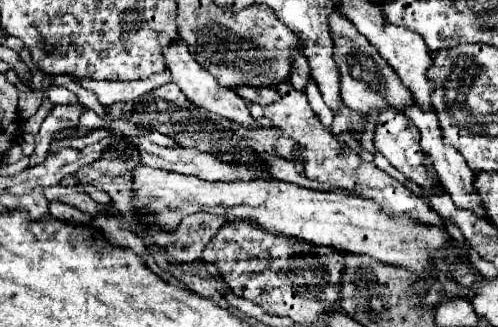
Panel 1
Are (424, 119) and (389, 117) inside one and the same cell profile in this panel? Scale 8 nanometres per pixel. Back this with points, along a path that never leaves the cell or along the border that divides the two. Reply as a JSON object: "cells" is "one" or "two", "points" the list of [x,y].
{"cells":"two","points":[[403,111],[404,116],[408,118],[409,121],[412,121],[416,125],[416,128],[420,131],[420,146],[421,149],[425,152],[426,156]]}

